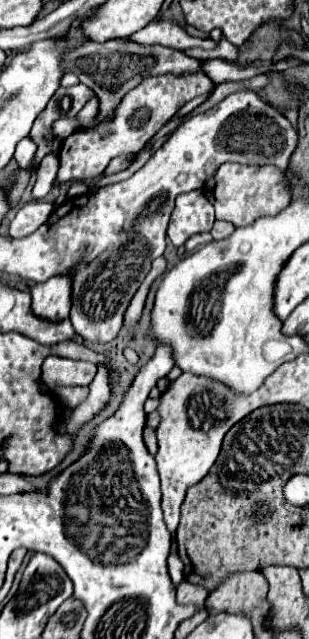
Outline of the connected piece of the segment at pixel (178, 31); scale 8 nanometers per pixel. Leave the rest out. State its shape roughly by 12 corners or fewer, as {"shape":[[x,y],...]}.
{"shape":[[153,21],[128,38],[141,45],[213,49],[176,21]]}

